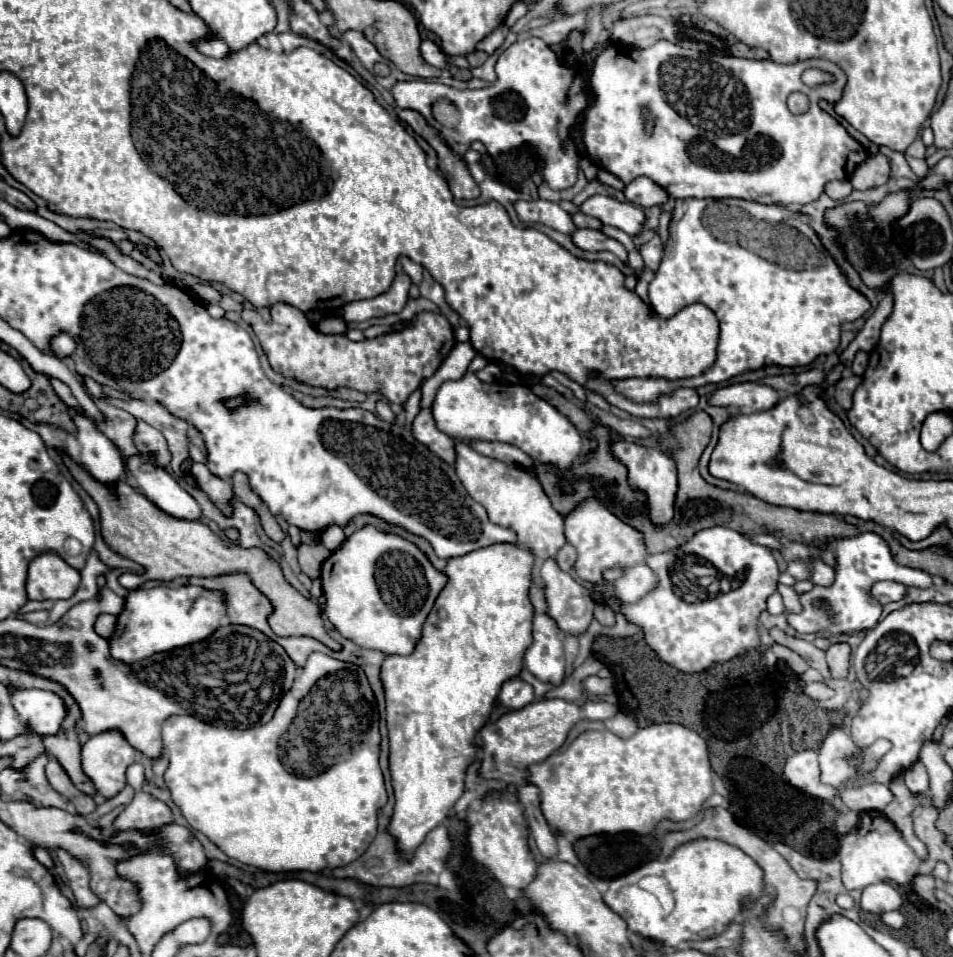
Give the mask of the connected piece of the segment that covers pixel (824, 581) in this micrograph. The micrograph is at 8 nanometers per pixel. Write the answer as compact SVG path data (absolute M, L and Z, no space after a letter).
M815 560L811 566L813 566L813 584L829 586L829 582L833 582L835 570L833 570L831 566L827 566L827 564L821 562L821 560Z

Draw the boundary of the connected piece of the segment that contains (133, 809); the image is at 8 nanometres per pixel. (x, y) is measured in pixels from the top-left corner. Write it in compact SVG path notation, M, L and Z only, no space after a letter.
M137 790L133 802L113 822L113 828L115 828L115 832L119 832L119 830L151 830L151 828L157 828L157 826L163 826L169 822L173 822L171 810L163 802L145 794L143 790Z

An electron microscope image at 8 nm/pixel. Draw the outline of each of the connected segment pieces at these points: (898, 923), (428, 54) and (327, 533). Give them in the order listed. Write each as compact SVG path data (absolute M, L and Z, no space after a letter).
M885 912L881 916L881 920L891 928L903 928L907 924L907 918L901 912Z
M425 40L423 44L421 44L421 56L425 58L425 62L429 62L431 66L435 66L435 68L445 68L447 64L449 64L449 60L451 60L451 56L449 54L445 54L435 42L431 42L431 40Z
M329 526L329 528L325 528L323 534L321 534L323 546L325 546L327 550L331 550L331 552L343 542L343 538L345 538L345 534L343 534L343 528L341 528L341 526Z

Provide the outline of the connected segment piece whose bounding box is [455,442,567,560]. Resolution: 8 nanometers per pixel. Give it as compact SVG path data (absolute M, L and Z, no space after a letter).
M457 442L457 460L455 470L473 500L485 506L489 520L493 524L511 528L517 534L517 542L535 552L535 556L547 560L555 558L559 548L567 542L563 536L563 516L551 506L547 494L541 490L541 484L531 478L525 470L507 466L495 458L481 456L469 444Z

